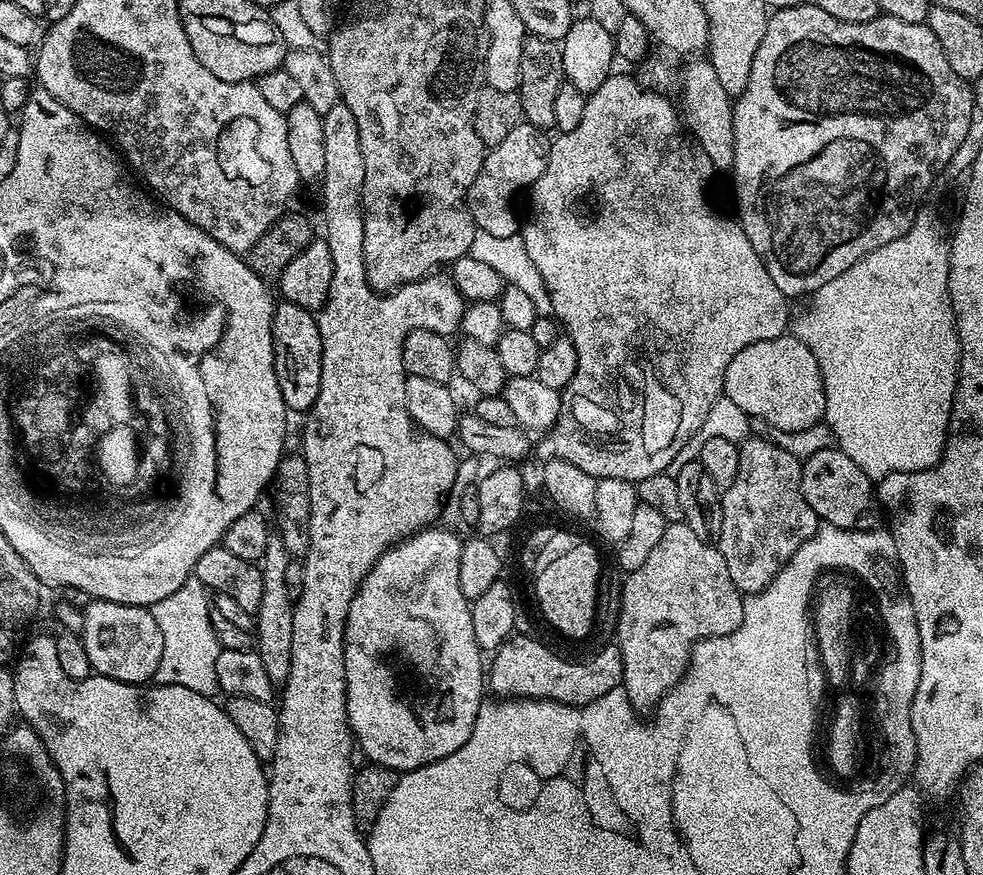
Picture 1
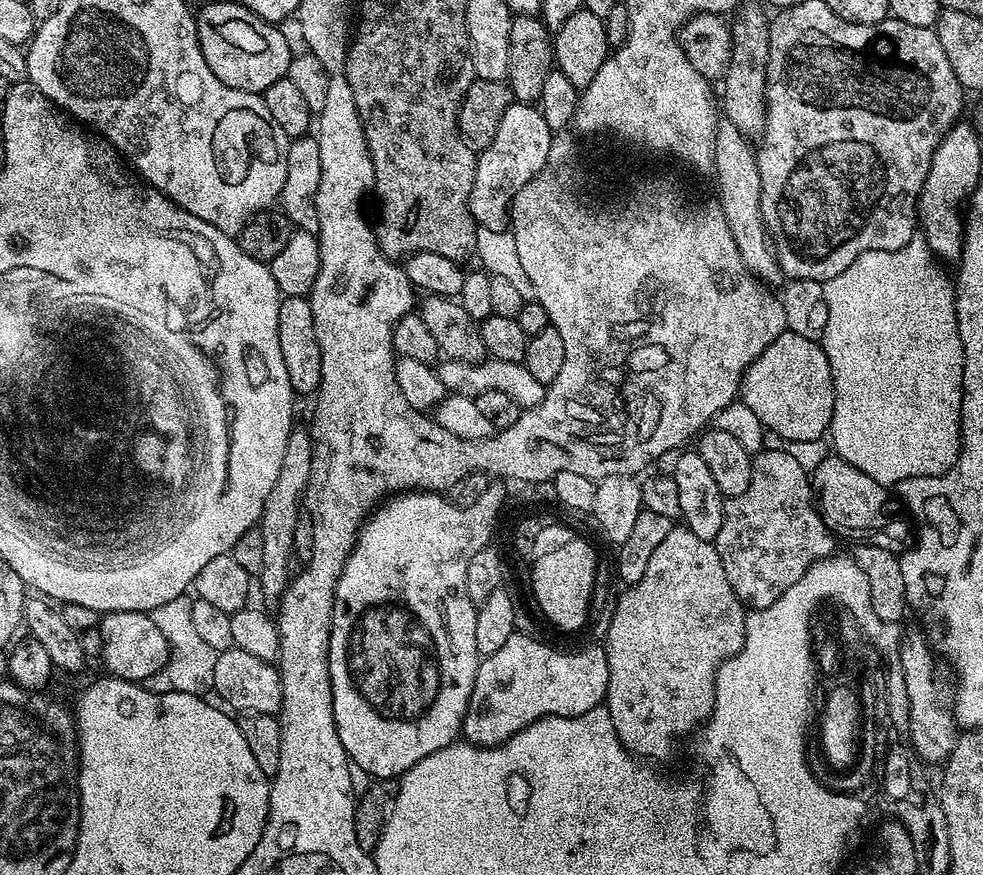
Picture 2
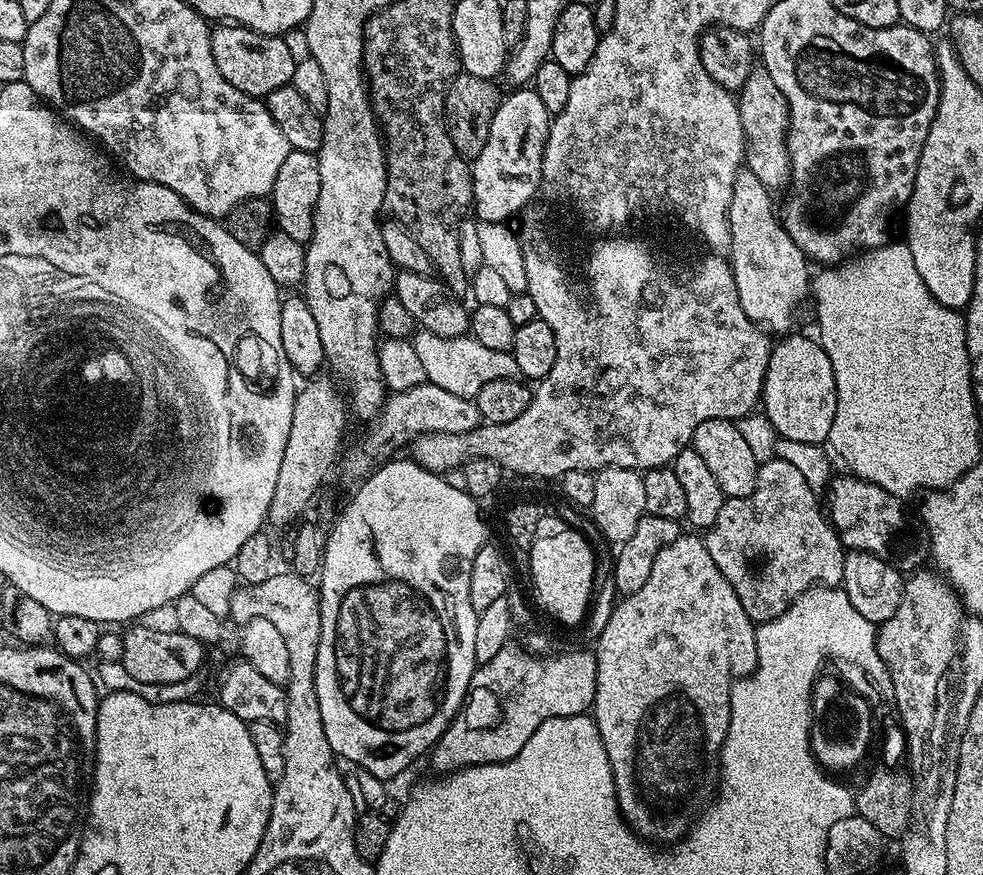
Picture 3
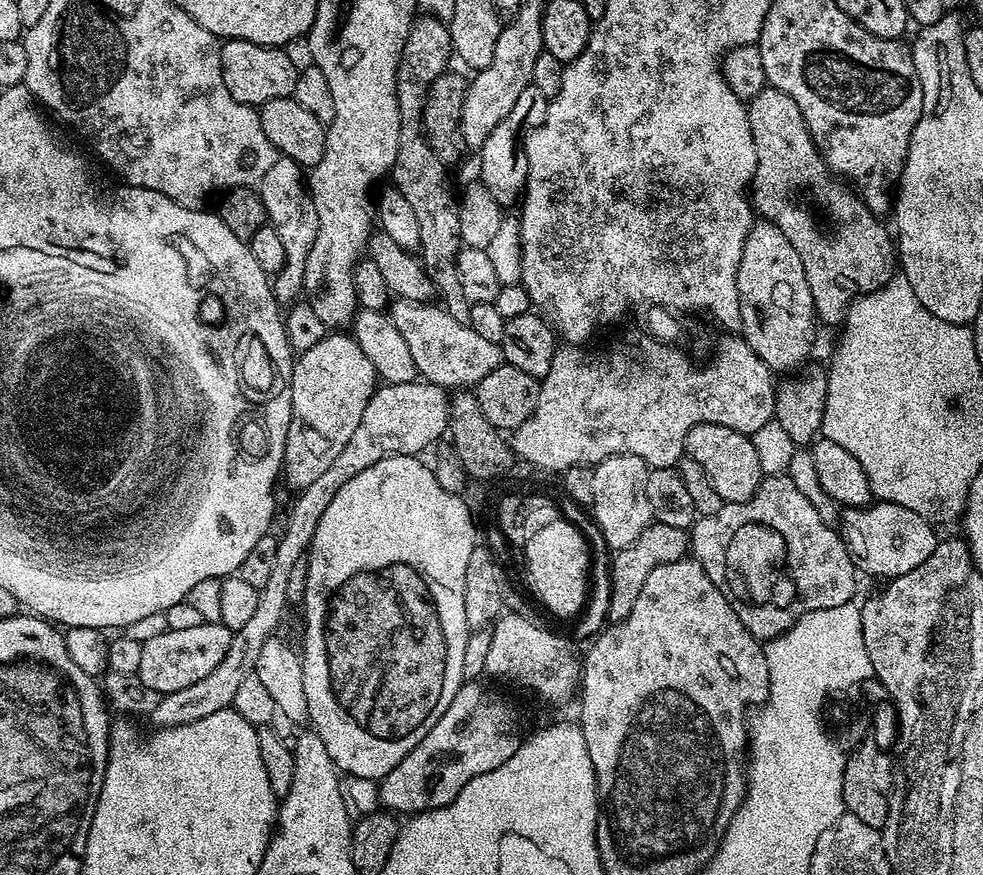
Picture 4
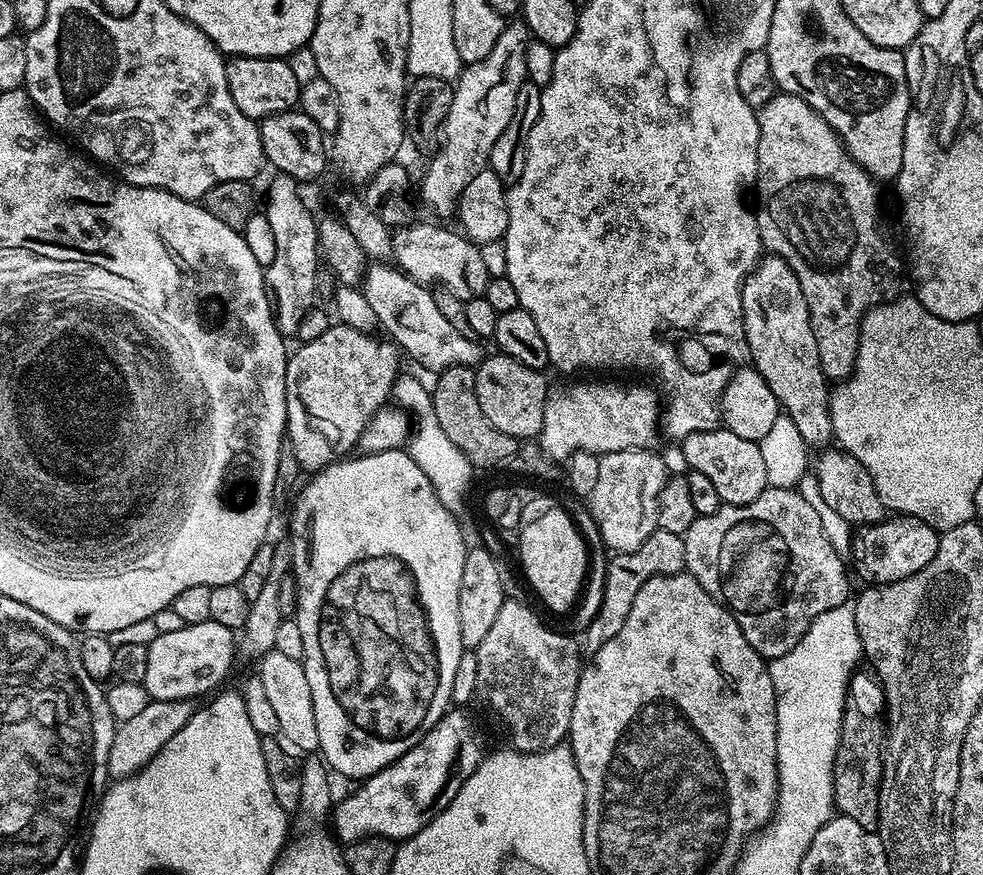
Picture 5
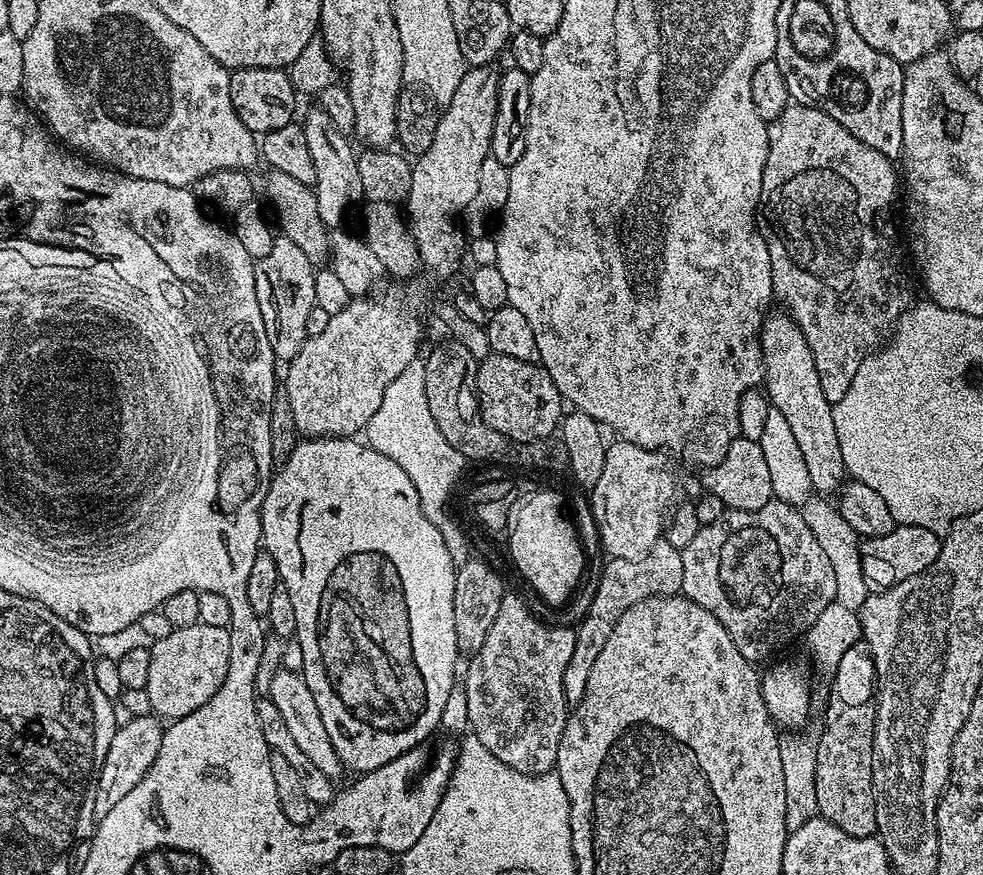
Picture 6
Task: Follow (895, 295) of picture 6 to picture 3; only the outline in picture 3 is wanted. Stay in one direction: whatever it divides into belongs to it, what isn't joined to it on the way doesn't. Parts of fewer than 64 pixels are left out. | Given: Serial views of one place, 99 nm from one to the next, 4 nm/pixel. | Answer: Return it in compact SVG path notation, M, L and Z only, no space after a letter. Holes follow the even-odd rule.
M753 66L750 76L741 86L736 96L738 114L742 118L744 135L744 154L747 171L762 182L769 190L783 189L787 185L792 171L788 157L788 103L774 83L774 78L762 66Z

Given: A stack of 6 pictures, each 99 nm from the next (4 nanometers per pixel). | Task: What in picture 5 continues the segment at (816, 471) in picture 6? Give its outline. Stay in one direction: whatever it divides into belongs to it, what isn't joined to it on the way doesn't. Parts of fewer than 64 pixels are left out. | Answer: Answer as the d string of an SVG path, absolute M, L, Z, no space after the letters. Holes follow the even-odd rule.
M768 254L756 261L755 268L744 279L744 285L742 286L742 314L744 315L744 329L746 330L746 342L748 343L748 355L750 357L751 367L755 368L758 374L762 374L762 378L766 378L766 386L770 386L770 391L774 393L774 398L778 398L783 415L788 416L797 428L799 439L805 445L808 443L810 447L816 448L815 450L820 450L825 446L831 445L834 437L832 435L832 412L828 408L830 384L822 370L822 362L818 362L818 342L814 342L814 330L808 321L810 310L806 310L806 298L802 298L802 288L798 286L798 278L794 278L794 270L790 270L790 266L781 256Z

